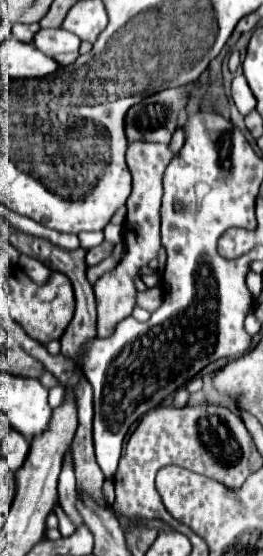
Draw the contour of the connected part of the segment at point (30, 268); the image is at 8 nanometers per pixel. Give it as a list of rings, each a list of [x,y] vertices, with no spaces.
[[[27,255],[19,257],[19,265],[27,273],[27,277],[37,285],[45,285],[49,281],[49,277],[51,277],[51,269],[49,267],[45,267],[41,261],[35,261],[35,259],[27,257]]]

